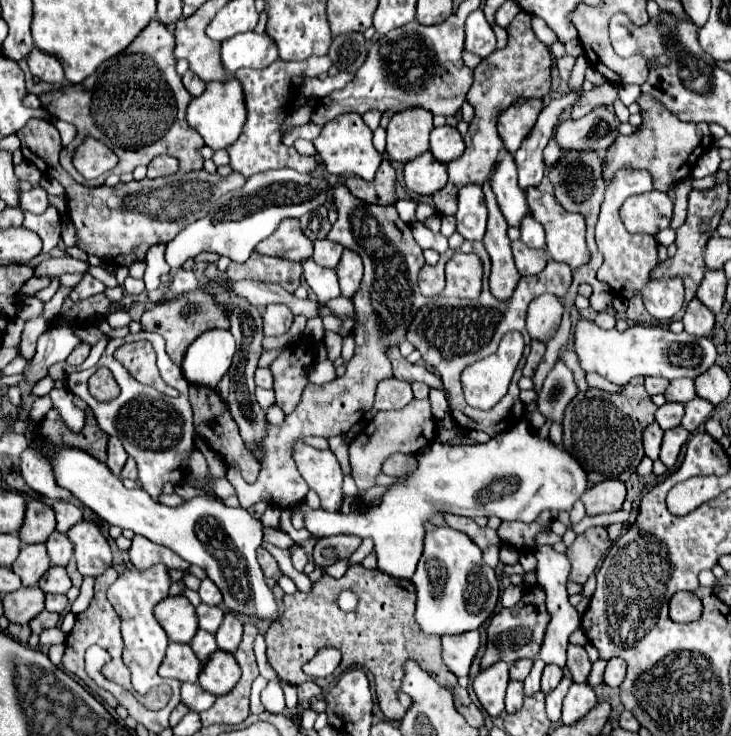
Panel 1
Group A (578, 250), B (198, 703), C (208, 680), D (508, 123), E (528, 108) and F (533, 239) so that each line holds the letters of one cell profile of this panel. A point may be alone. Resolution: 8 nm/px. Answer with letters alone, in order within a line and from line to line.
A
B
C
D E
F

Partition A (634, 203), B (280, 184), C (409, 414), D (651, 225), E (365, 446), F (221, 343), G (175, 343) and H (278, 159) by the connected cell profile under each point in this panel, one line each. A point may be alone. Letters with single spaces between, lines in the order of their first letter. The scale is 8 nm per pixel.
A D
B
C E
F
G
H

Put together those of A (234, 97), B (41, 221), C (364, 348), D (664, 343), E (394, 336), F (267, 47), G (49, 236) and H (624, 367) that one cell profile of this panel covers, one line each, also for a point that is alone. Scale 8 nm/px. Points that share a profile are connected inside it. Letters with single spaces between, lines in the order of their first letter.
A
B G
C E
D H
F

